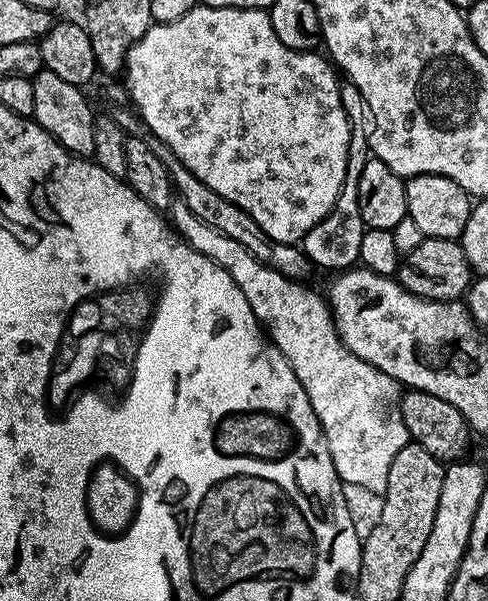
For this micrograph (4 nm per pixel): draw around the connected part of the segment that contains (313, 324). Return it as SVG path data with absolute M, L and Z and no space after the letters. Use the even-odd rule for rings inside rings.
M172 199L169 220L189 247L197 250L197 254L205 254L205 258L217 262L217 266L221 266L221 270L225 270L229 278L233 278L233 282L241 286L241 294L245 294L249 306L253 306L253 314L262 324L263 331L277 346L277 350L281 350L293 374L297 374L297 382L301 382L309 398L309 406L313 406L313 414L317 414L317 422L325 434L325 442L329 446L329 454L333 458L333 466L339 479L343 483L353 483L383 493L389 482L389 466L393 466L393 458L397 458L398 452L409 443L407 432L402 426L397 426L397 416L393 411L397 404L397 381L389 378L389 374L377 370L377 366L357 358L357 354L346 348L335 328L335 319L331 317L330 307L320 293L318 296L317 293L310 292L309 289L303 288L307 286L302 283L283 276L253 258L253 254L249 254L245 246L233 242L233 238L225 238L221 230L213 230L213 226L201 222L201 218L197 218L197 214L193 214L193 210L189 210L189 206L185 206L181 199Z

